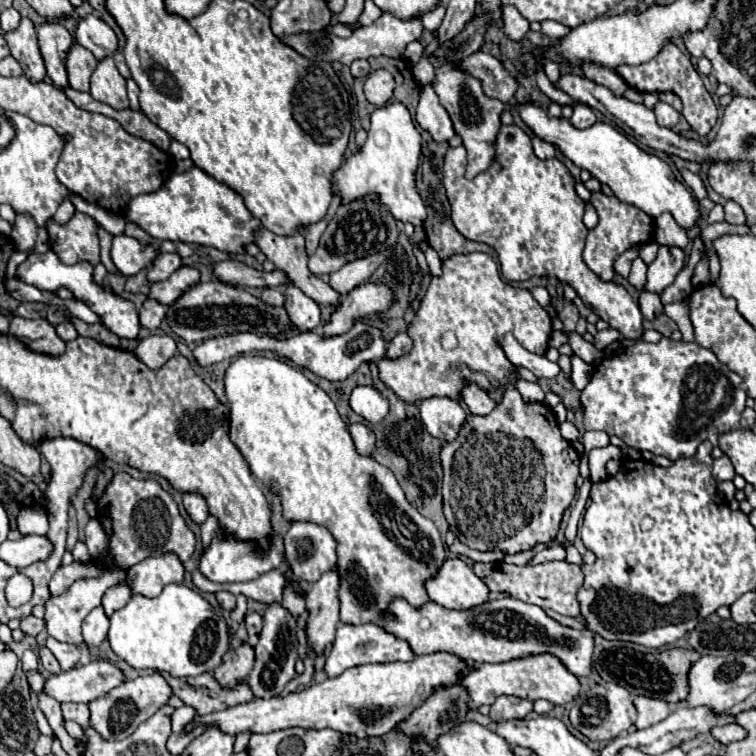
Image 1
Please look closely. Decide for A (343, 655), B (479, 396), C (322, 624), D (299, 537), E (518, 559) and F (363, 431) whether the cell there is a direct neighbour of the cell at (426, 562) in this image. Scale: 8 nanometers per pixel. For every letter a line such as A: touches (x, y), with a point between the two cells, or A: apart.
A: touches (360, 623)
B: apart
C: touches (336, 594)
D: touches (329, 533)
E: apart
F: touches (354, 443)

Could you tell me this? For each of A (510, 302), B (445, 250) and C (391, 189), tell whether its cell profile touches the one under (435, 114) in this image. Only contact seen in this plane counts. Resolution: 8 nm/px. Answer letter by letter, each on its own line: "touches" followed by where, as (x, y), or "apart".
A: apart
B: touches (436, 141)
C: touches (416, 123)

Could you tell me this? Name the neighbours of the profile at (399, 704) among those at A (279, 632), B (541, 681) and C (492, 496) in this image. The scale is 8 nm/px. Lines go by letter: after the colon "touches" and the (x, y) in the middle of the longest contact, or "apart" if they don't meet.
A: touches (267, 698)
B: touches (463, 676)
C: apart

